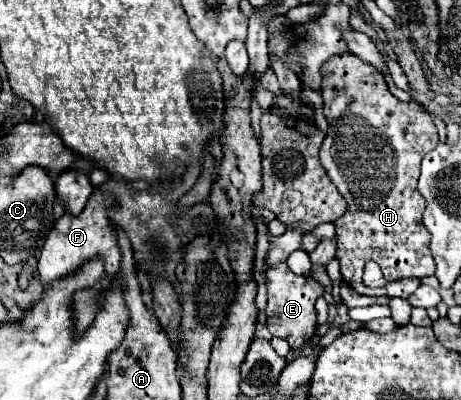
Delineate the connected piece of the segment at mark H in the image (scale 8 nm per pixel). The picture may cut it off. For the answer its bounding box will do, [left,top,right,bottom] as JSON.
[319,54,439,296]

